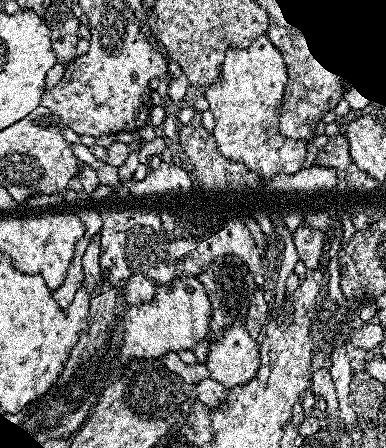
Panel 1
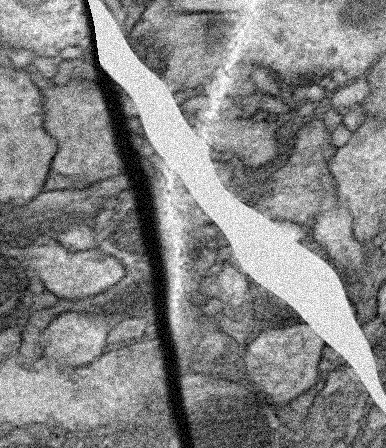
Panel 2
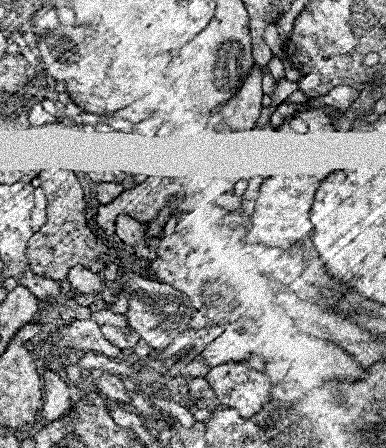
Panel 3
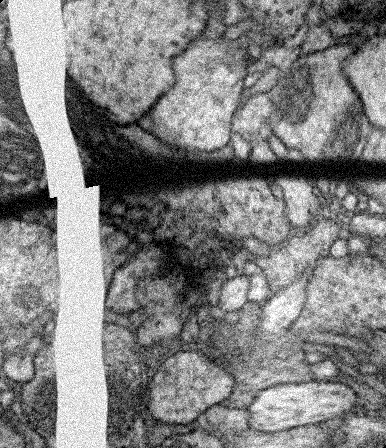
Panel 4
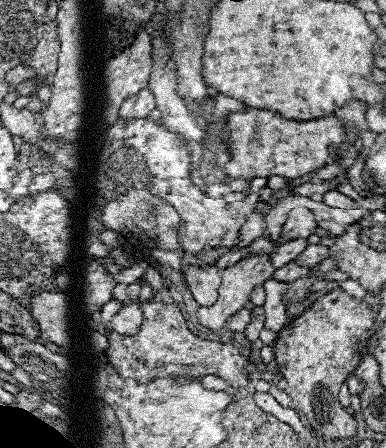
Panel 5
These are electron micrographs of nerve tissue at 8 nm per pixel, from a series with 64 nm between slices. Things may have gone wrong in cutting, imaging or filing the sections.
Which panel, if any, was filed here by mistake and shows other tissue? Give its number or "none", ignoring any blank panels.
none

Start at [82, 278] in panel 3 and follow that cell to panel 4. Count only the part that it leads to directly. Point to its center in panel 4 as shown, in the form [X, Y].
[259, 292]

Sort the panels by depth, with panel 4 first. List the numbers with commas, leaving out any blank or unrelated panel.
4, 2, 1, 5, 3

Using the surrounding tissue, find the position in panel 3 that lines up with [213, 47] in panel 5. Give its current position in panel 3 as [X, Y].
[357, 287]

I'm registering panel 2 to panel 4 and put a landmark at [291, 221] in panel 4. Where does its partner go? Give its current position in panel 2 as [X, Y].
[260, 163]

